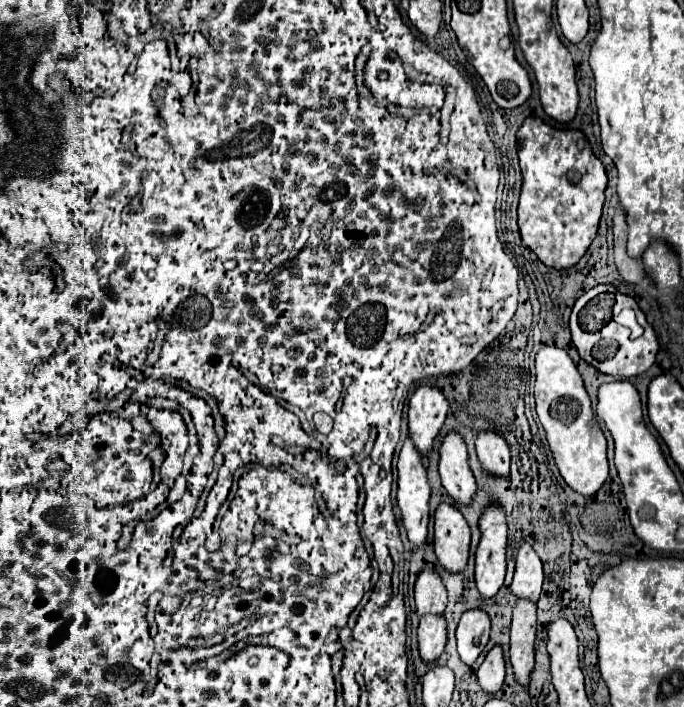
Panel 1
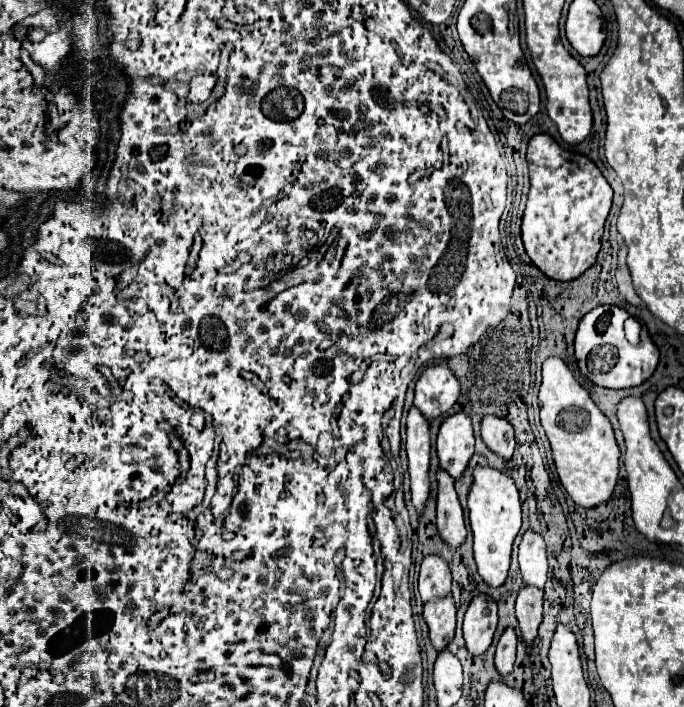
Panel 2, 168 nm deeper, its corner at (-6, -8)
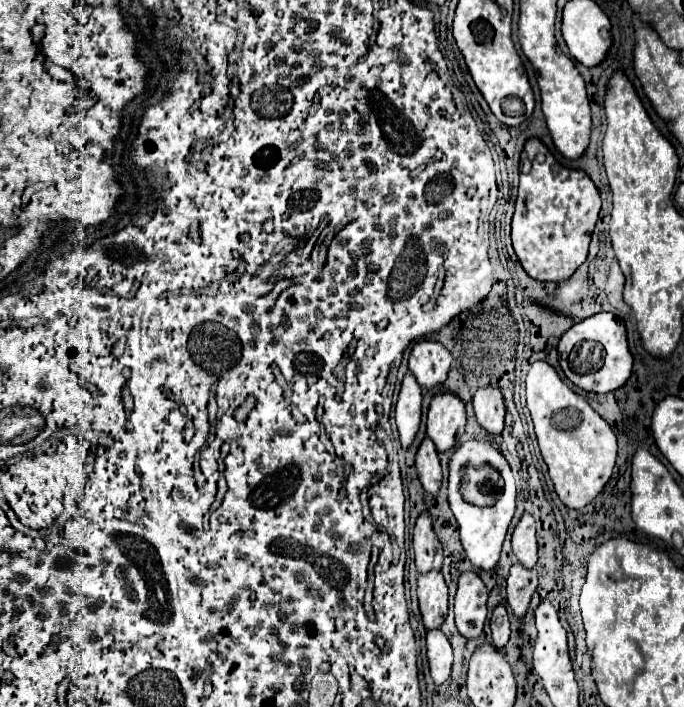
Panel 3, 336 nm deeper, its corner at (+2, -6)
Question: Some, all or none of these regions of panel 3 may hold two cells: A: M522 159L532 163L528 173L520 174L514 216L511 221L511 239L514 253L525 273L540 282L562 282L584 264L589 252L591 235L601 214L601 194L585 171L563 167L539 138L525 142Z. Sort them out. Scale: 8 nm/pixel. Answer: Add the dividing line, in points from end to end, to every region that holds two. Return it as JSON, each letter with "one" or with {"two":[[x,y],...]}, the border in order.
{"A":"one"}

